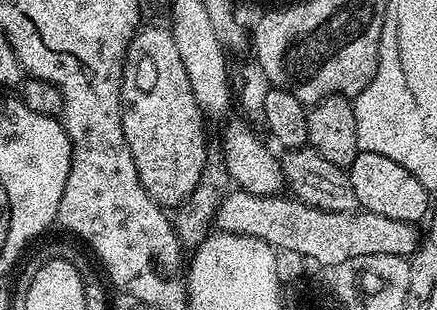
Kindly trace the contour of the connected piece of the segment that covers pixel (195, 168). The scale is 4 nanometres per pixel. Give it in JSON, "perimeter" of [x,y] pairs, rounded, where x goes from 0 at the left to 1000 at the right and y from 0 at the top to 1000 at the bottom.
{"perimeter":[[[327,81],[288,171],[288,216],[279,239],[279,410],[284,439],[297,468],[302,516],[311,529],[311,555],[320,568],[320,594],[339,619],[350,652],[380,671],[398,671],[458,594],[458,555],[467,555],[476,519],[471,484],[471,419],[462,410],[467,371],[449,335],[449,310],[439,297],[439,271],[430,258],[430,232],[421,232],[421,194],[412,194],[412,155],[403,155],[403,129],[387,94],[371,84]]]}

